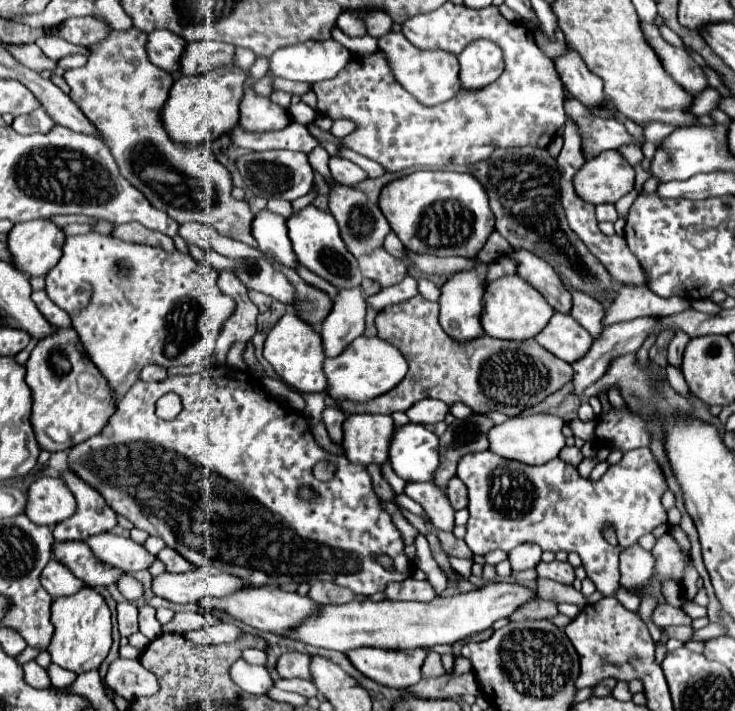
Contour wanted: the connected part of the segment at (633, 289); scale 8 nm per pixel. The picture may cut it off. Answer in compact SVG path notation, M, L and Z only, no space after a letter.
M618 286L618 298L606 310L602 326L634 320L638 316L680 314L684 308L690 308L690 300L686 298L658 298L644 286Z

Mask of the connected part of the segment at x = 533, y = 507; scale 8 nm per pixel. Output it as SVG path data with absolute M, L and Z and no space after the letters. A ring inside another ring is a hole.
M636 448L624 454L622 462L608 468L608 472L598 480L586 480L580 478L574 466L568 466L560 458L554 458L554 462L546 462L542 466L526 466L522 462L504 460L490 450L466 454L458 462L456 476L466 484L468 488L468 510L470 520L466 524L466 544L470 550L478 556L484 556L486 552L492 552L496 548L510 552L518 544L532 542L538 544L542 550L550 552L578 552L582 558L582 566L586 568L588 578L596 584L596 590L604 596L614 596L620 588L620 572L618 572L618 554L620 548L636 544L636 540L644 534L651 533L654 528L667 522L668 514L662 506L662 494L668 490L666 476L660 468L660 464L654 460L652 450L648 448ZM604 528L618 528L618 546L610 546L604 540Z

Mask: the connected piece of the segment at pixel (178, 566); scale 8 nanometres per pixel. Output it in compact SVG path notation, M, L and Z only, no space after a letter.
M168 546L160 550L158 558L166 564L168 572L188 572L188 570L192 570L192 564L186 558L182 558L176 550L168 548Z

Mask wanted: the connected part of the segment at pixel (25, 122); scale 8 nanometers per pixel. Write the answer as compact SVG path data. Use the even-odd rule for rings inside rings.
M38 108L26 116L16 116L12 122L12 128L18 134L36 134L36 132L50 132L56 126L56 122L46 114L46 110Z

